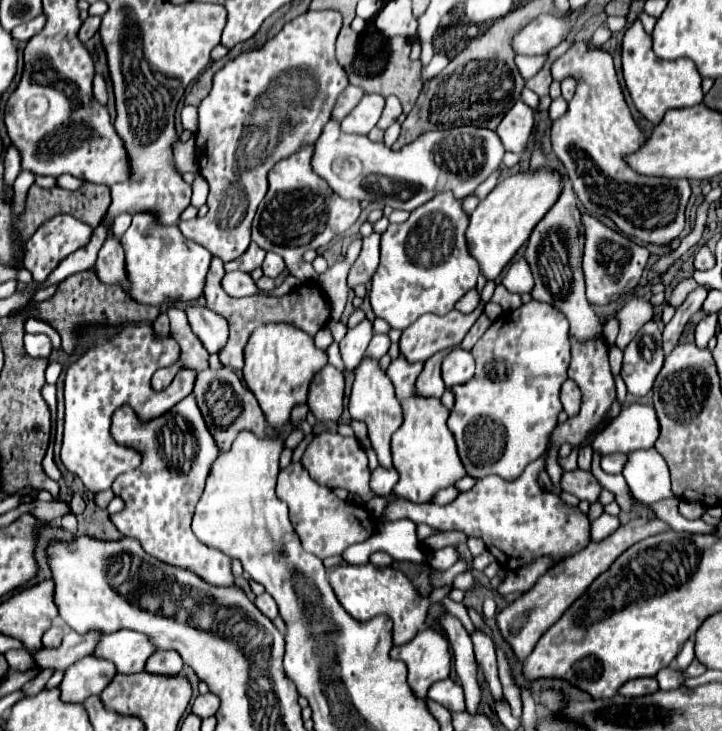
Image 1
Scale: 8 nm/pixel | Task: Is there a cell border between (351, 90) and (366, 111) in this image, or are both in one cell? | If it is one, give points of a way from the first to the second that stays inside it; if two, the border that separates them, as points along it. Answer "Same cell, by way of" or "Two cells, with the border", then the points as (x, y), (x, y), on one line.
Two cells, with the border (341, 122), (342, 119), (345, 119), (357, 107), (357, 104), (364, 98), (365, 94)

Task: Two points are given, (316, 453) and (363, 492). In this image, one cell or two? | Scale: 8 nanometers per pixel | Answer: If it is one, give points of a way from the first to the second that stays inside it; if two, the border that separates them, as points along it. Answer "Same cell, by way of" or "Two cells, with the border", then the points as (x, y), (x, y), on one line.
Same cell, by way of (344, 473)

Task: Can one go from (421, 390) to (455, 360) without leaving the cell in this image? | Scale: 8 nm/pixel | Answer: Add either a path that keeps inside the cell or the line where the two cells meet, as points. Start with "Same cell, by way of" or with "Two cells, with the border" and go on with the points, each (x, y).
Two cells, with the border (448, 389), (441, 376), (441, 364), (442, 359), (449, 352)

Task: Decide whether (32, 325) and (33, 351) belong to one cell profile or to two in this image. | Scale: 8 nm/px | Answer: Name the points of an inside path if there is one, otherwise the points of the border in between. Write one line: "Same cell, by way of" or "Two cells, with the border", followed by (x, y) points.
Two cells, with the border (25, 333), (32, 333), (33, 335), (36, 335), (36, 333), (44, 333), (45, 335), (48, 335), (51, 339), (53, 348)

